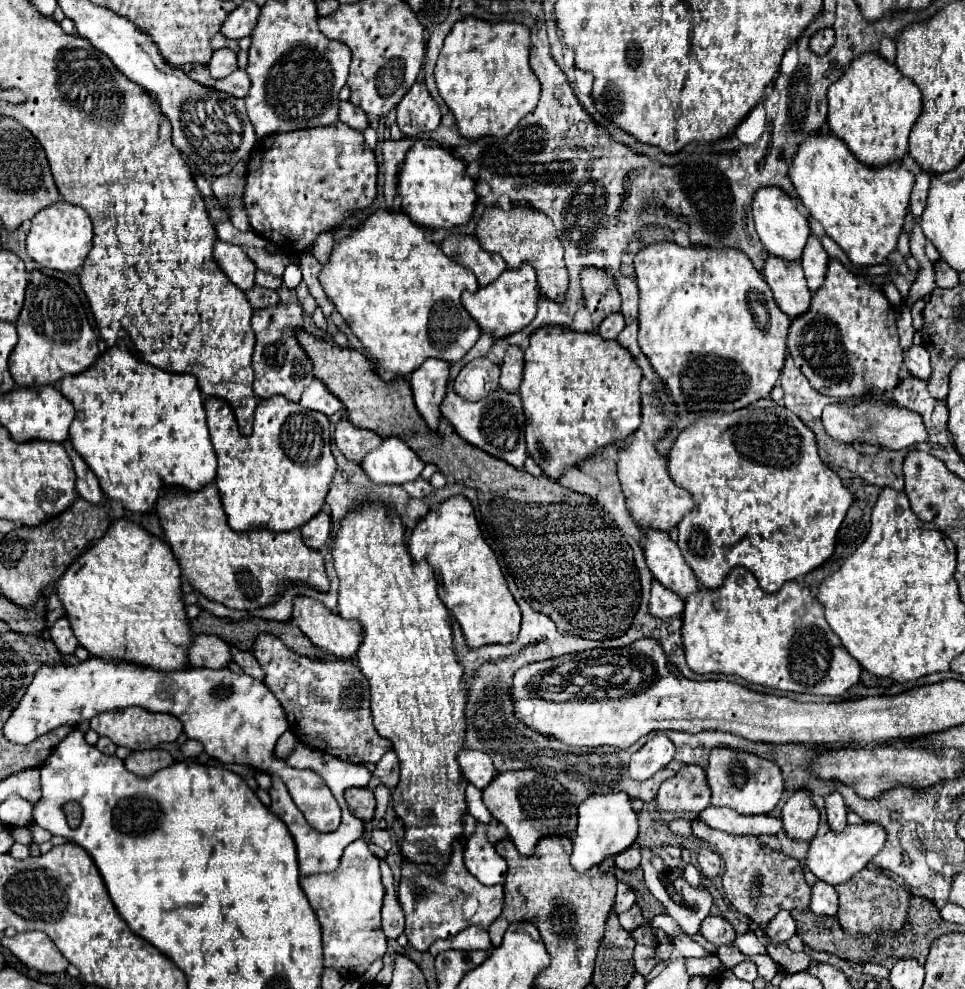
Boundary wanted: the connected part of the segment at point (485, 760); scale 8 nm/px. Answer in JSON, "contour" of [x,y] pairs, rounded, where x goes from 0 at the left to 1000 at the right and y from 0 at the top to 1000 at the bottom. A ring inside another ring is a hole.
{"contour":[[[481,756],[479,762],[475,764],[475,770],[479,775],[481,785],[485,787],[487,793],[491,793],[495,799],[502,799],[512,787],[514,787],[514,777],[502,760],[493,760],[487,756]]]}

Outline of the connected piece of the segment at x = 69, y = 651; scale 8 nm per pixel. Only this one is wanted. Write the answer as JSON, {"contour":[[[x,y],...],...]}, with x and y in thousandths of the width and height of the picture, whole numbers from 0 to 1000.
{"contour":[[[62,625],[62,627],[56,629],[56,633],[52,635],[52,645],[62,655],[62,659],[68,661],[68,663],[77,663],[79,655],[83,653],[75,635],[73,635],[70,625]]]}

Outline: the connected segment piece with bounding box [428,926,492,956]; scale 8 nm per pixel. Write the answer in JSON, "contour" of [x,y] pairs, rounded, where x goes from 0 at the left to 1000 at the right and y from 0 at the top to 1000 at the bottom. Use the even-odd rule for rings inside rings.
{"contour":[[[487,936],[479,942],[475,942],[473,946],[468,946],[468,948],[452,950],[446,957],[444,963],[448,967],[452,967],[452,965],[456,965],[458,961],[464,961],[464,959],[470,959],[470,961],[510,961],[510,954],[508,954],[506,940],[502,940],[497,936]]]}

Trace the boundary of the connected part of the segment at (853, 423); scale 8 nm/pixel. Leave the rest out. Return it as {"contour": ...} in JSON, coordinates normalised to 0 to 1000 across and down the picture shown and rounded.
{"contour":[[[904,400],[895,404],[887,404],[885,408],[860,408],[852,417],[852,429],[856,437],[873,447],[902,447],[910,451],[918,451],[924,455],[935,455],[951,447],[962,445],[962,437],[947,417],[941,417],[937,413],[928,413],[928,408],[914,408],[906,404]]]}

